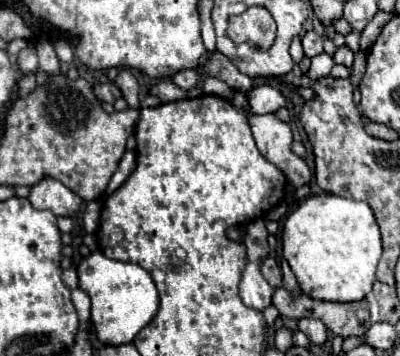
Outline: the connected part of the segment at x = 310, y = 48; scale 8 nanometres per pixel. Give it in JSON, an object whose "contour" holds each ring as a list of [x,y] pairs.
{"contour":[[[308,31],[302,37],[302,45],[304,45],[306,57],[316,57],[322,53],[322,37],[316,31]]]}

